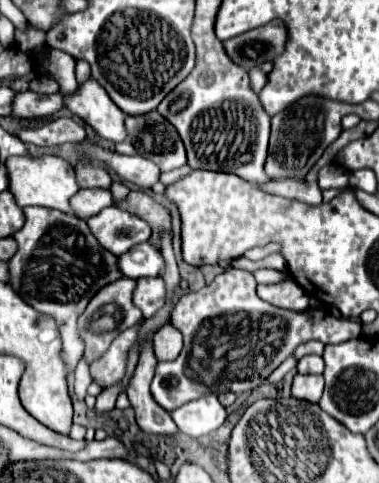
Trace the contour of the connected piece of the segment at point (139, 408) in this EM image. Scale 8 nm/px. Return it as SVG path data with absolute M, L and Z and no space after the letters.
M150 340L144 342L144 348L140 350L140 360L138 366L130 378L130 384L126 388L128 400L136 412L136 422L138 426L148 432L148 434L176 434L178 428L170 414L152 400L150 394L150 382L154 376L158 360L154 358L152 344Z

